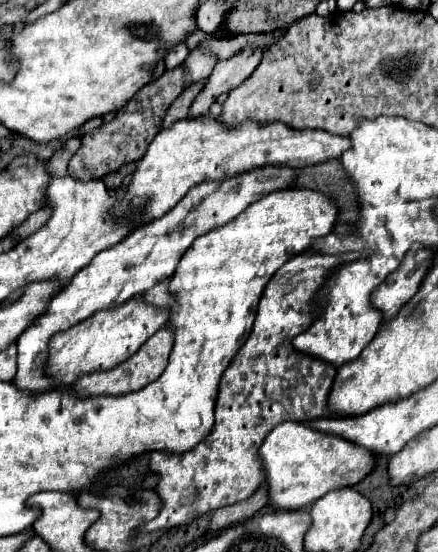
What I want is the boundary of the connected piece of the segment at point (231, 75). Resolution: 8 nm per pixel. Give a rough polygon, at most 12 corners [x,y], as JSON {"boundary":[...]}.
{"boundary":[[247,46],[217,62],[189,108],[205,116],[221,94],[231,92],[261,62],[263,50]]}

